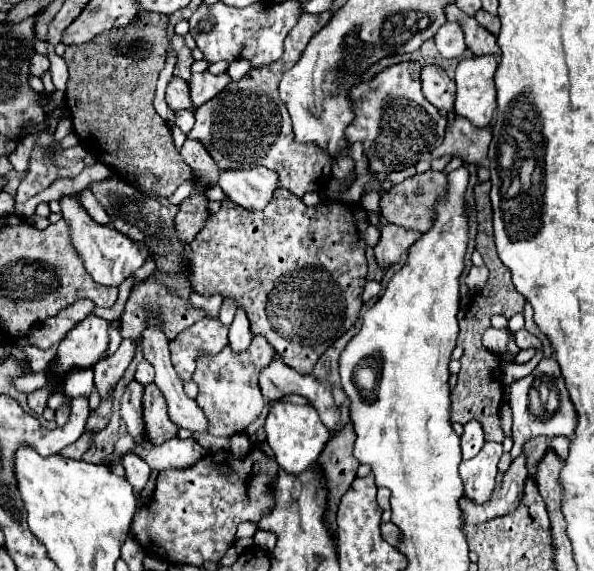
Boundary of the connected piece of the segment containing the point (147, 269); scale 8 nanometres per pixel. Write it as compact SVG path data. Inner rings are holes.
M147 254L147 260L145 260L145 264L139 268L139 272L135 274L135 278L137 278L137 282L141 282L141 280L145 280L145 278L149 278L153 272L157 270L157 266L155 266L155 262L153 262L153 256L151 254Z

